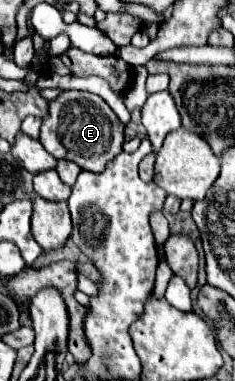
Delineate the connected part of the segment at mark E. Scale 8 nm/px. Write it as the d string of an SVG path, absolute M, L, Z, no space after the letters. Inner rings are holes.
M67 90L57 100L53 100L49 104L49 116L43 120L39 140L51 156L71 160L71 162L75 162L77 166L81 166L83 170L89 170L89 172L103 172L107 162L113 160L123 148L123 124L119 122L115 112L109 108L109 104L101 96L91 94L91 92Z

